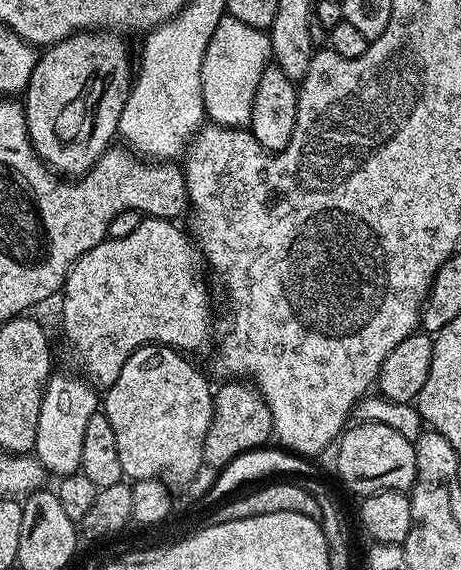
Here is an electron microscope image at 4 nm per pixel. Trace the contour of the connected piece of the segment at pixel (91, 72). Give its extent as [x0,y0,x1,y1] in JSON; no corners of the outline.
[25,30,133,178]

